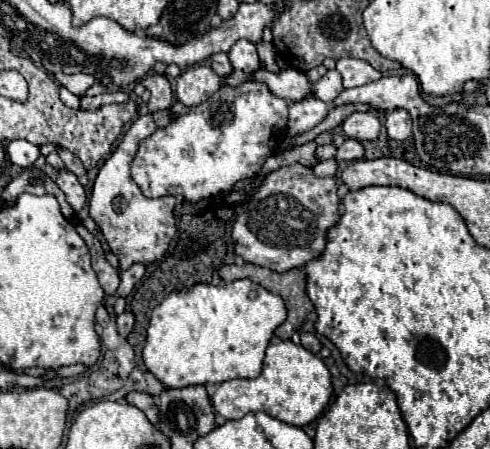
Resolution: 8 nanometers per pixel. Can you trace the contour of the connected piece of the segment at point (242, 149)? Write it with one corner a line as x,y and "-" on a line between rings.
246,80
240,86
224,84
206,102
192,106
188,114
174,118
166,128
156,128
156,132
144,138
132,162
132,178
148,198
180,196
184,202
200,202
204,198
216,196
220,192
232,192
234,184
246,178
254,178
266,158
276,152
276,142
284,134
288,122
288,102
270,92
264,82

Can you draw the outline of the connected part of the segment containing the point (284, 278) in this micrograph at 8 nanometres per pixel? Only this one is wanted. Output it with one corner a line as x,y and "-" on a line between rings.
230,264
230,266
222,266
222,268
220,268
220,276
222,276
224,282
234,282
234,280
248,278
248,280
252,280
252,282
264,286
266,290
270,290
270,292
274,292
274,294
278,294
278,296
284,298
286,308
288,308
288,318
286,318
286,322
280,324
280,326
276,328
276,332
274,332
280,340
290,340
292,334
296,334
296,332
302,328
304,318
314,310
310,298
308,298
306,292
304,292
304,286
306,286
306,274
304,274
304,270
300,270
300,268
294,268
294,270
288,270
288,272
278,274
278,272
272,272
270,268
256,266
256,264

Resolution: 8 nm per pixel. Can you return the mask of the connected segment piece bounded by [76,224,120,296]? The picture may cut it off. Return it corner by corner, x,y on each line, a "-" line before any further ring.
78,224
76,230
78,230
78,234
84,238
88,250
90,250
92,268
94,268
94,272
98,274
98,282
100,282
102,290
104,290
108,296
114,296
116,290
118,290
118,286
120,286
120,272
106,262
104,250
102,250
102,246
100,246
100,242
98,242
96,236
92,236
82,224

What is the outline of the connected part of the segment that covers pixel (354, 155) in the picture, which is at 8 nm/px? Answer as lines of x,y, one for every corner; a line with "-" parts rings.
346,138
346,142
338,148
336,160
354,162
354,160
360,160
362,156
364,156
364,146
358,140
354,140
354,138

